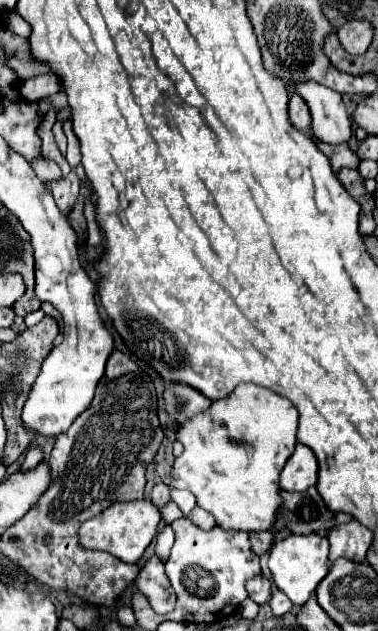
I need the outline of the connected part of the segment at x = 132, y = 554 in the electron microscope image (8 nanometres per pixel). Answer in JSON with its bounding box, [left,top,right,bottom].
[79,499,161,563]

